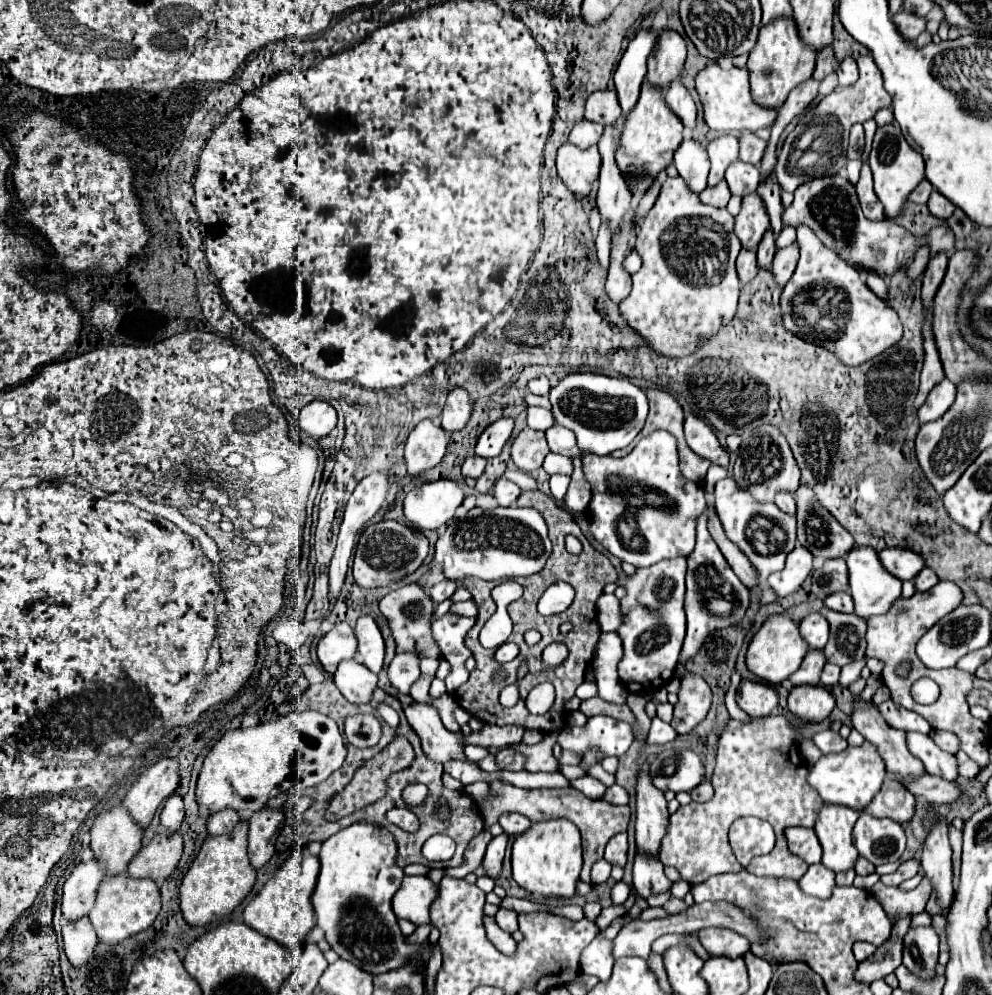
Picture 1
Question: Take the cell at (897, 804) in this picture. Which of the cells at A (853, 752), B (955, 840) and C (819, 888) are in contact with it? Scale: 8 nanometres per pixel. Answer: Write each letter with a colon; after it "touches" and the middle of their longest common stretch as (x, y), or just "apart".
A: touches (876, 793)
B: apart
C: apart

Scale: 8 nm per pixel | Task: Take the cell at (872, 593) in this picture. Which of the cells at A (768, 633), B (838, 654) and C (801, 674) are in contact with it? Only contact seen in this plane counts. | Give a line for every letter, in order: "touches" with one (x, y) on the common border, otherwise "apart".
A: apart
B: touches (859, 616)
C: apart

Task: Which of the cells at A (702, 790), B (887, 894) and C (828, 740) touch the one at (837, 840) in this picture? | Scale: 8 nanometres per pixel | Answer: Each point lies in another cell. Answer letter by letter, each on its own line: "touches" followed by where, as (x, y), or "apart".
A: apart
B: apart
C: apart

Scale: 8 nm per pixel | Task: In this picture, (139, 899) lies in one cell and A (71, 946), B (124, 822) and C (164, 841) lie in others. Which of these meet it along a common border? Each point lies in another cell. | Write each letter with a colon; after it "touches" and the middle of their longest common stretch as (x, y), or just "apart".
A: touches (93, 927)
B: touches (116, 874)
C: touches (142, 877)

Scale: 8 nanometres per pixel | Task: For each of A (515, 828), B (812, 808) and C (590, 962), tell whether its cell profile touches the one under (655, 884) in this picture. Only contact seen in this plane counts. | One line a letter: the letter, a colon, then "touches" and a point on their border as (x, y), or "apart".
A: apart
B: touches (661, 862)
C: apart

